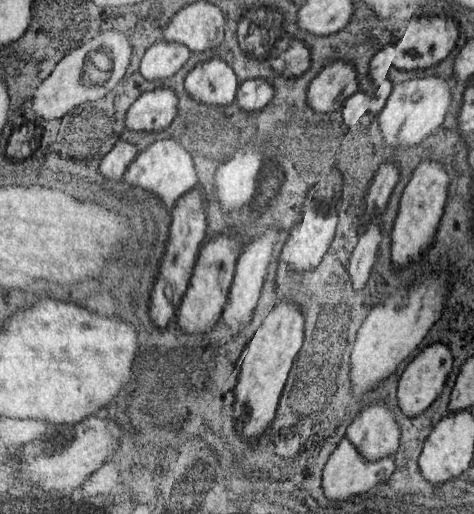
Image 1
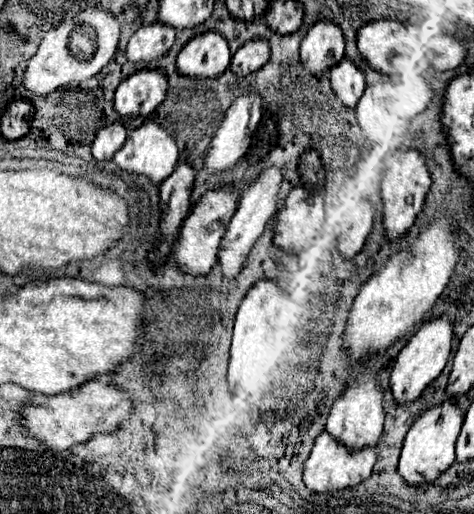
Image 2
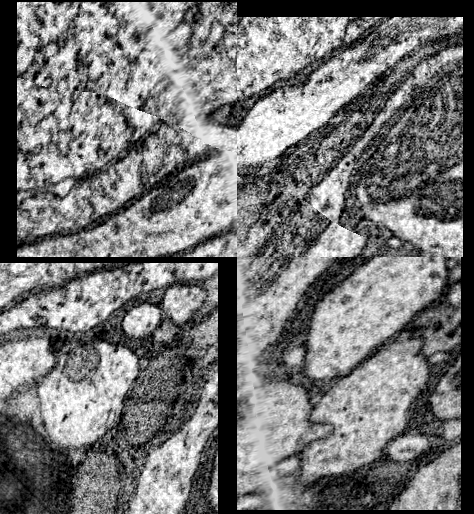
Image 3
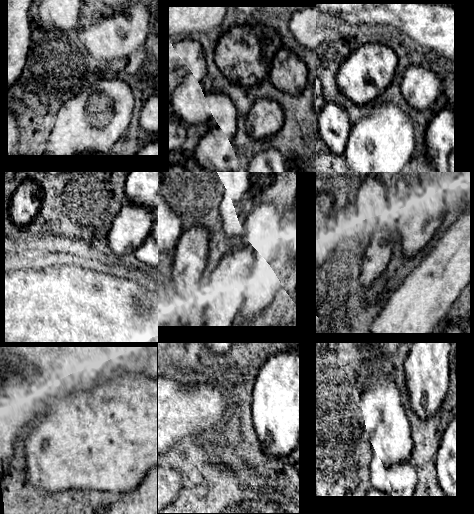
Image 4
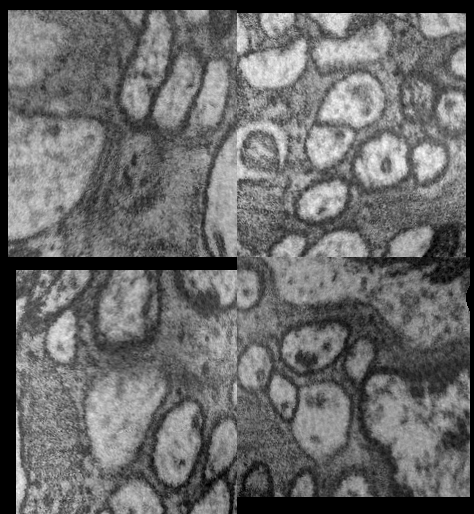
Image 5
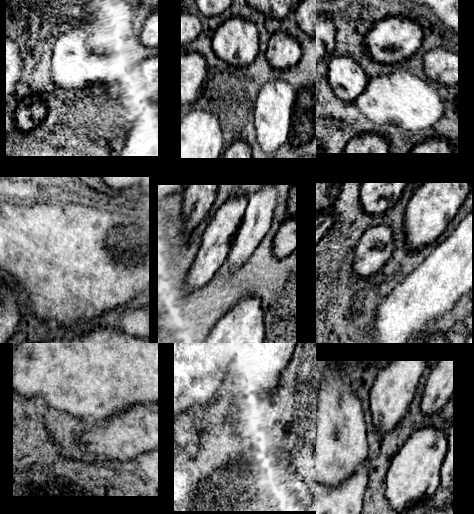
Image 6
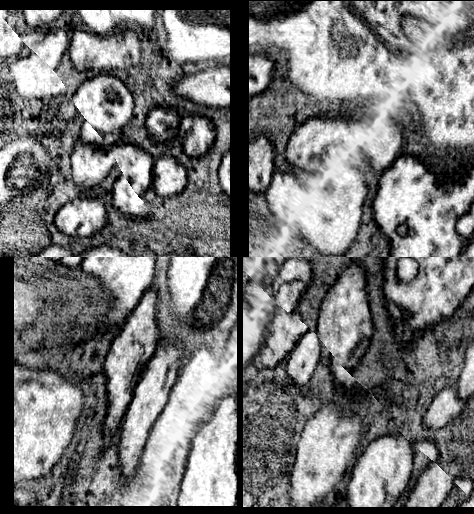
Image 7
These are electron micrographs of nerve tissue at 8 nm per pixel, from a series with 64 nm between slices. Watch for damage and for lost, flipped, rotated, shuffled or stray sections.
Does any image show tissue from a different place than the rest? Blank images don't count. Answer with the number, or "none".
3

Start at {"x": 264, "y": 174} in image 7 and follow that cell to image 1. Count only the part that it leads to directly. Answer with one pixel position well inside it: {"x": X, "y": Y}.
{"x": 330, "y": 89}

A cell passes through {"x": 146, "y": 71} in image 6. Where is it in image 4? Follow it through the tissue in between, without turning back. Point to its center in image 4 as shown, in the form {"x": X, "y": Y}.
{"x": 156, "y": 182}

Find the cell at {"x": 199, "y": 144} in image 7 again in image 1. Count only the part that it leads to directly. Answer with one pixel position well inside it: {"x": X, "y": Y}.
{"x": 290, "y": 57}

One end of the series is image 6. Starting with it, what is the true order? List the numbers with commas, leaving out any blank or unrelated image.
6, 4, 2, 1, 5, 7

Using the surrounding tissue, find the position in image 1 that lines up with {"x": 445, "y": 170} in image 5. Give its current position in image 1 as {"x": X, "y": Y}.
{"x": 263, "y": 113}

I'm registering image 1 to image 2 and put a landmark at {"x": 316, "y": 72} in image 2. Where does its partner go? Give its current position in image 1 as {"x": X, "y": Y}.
{"x": 330, "y": 105}

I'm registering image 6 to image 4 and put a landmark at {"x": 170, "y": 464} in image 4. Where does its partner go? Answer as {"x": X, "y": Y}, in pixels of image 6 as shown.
{"x": 149, "y": 410}

